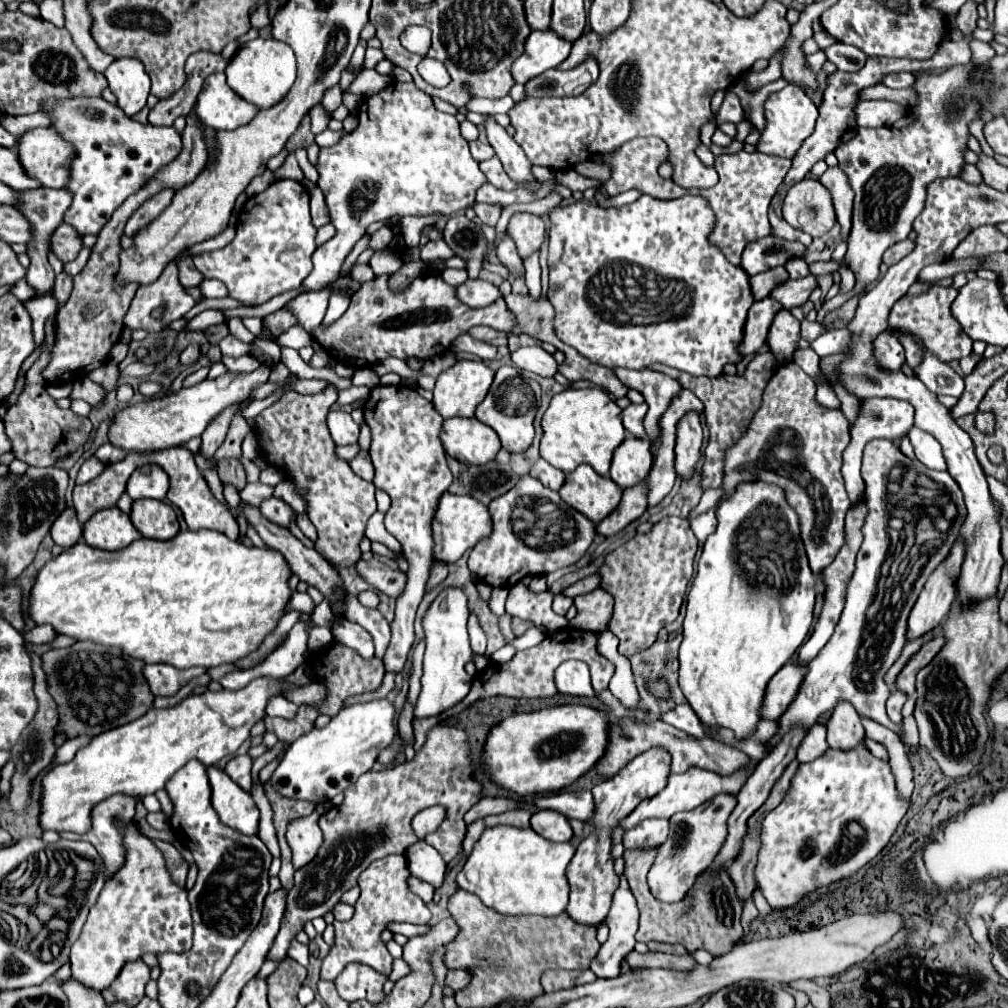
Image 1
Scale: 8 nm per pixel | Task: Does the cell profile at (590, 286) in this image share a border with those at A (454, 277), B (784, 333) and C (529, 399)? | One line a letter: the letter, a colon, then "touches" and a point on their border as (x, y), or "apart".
A: apart
B: apart
C: apart

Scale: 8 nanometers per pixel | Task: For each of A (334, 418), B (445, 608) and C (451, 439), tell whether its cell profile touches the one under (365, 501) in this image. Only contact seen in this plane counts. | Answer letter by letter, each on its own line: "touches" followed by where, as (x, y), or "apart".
A: touches (328, 427)
B: apart
C: apart

